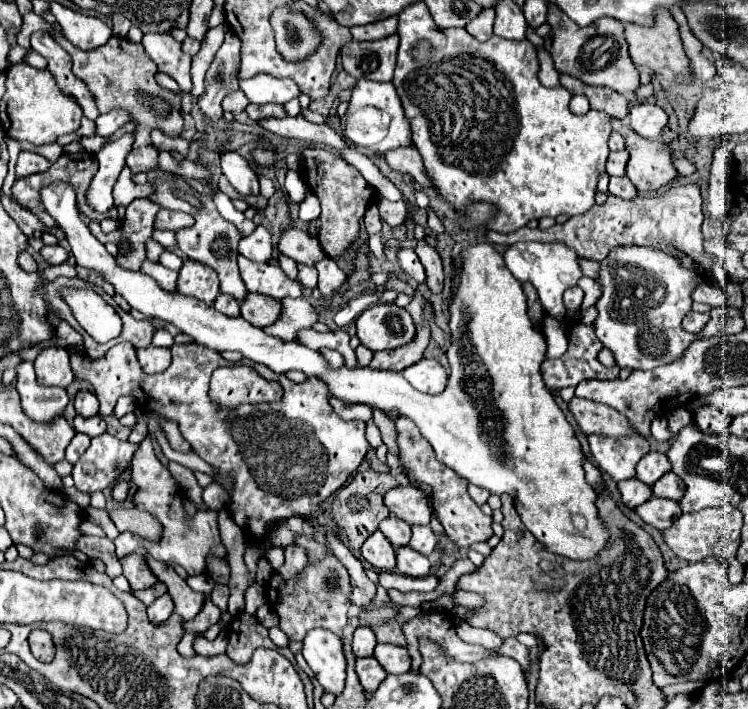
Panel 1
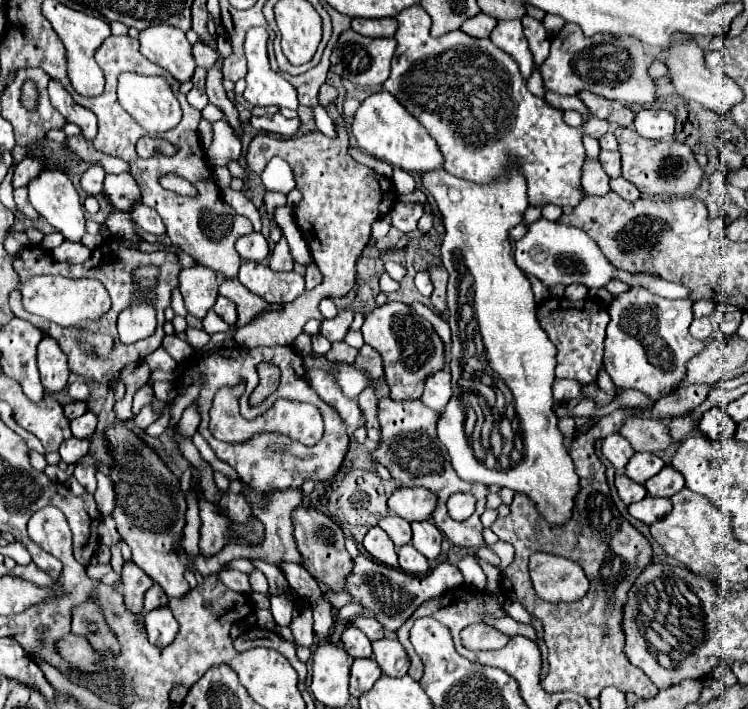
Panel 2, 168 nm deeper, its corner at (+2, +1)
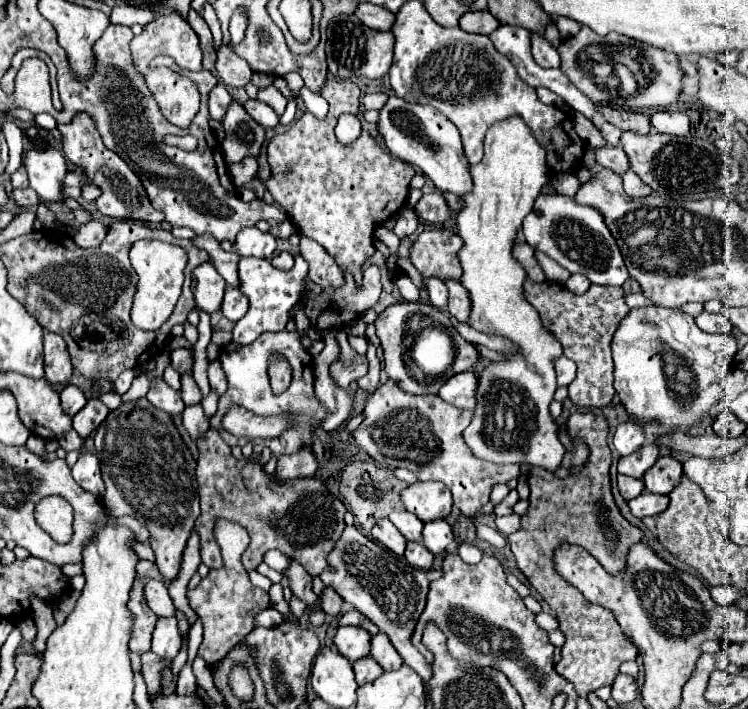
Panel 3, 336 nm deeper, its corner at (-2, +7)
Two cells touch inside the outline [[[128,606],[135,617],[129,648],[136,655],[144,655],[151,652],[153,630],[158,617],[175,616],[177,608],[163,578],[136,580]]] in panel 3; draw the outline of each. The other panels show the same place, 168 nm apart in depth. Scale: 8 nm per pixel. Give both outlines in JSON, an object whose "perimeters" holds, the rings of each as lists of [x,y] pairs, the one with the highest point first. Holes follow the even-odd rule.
{"perimeters":[[[[161,579],[144,580],[143,589],[145,603],[158,617],[175,616],[175,604],[170,597],[167,582]]],[[[136,580],[128,602],[129,610],[132,611],[135,617],[129,648],[136,655],[151,652],[153,630],[158,620],[158,616],[145,603],[143,589],[144,580]]]]}

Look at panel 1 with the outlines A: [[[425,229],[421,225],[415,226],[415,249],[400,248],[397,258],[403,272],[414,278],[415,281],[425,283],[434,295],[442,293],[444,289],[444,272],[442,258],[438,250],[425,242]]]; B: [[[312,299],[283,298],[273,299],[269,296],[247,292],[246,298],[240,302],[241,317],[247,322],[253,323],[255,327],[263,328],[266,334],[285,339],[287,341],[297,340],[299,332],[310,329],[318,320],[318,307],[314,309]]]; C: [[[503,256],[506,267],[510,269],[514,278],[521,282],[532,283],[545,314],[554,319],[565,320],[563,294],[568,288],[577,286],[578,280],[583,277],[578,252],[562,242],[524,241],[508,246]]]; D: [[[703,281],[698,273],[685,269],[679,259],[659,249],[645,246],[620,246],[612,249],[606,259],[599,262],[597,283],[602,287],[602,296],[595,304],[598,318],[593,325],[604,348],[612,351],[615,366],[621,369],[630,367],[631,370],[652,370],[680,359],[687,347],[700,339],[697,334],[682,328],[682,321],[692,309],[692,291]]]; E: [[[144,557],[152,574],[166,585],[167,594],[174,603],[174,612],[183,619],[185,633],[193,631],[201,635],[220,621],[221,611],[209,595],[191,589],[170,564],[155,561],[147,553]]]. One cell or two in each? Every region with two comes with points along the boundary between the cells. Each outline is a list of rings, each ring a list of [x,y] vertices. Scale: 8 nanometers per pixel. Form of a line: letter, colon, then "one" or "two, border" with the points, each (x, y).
A: two, border (415, 249), (415, 254), (424, 269), (426, 281)
B: two, border (280, 300), (280, 314), (272, 323), (263, 328)
C: one
D: one
E: two, border (207, 595), (194, 617), (183, 622)

